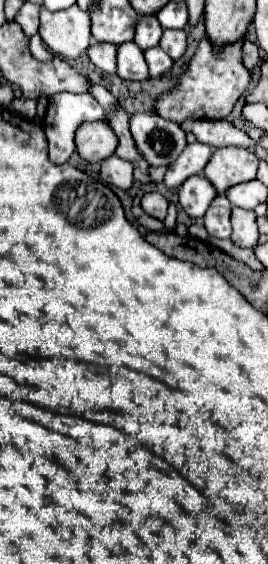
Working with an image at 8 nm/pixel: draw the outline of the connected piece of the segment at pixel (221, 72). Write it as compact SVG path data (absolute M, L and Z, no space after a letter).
M205 36L199 42L199 48L189 64L189 70L181 76L179 86L173 92L167 92L165 96L161 96L157 100L157 108L155 108L157 114L167 120L173 120L177 124L187 118L221 120L221 118L229 116L237 98L251 84L251 72L243 66L243 60L241 60L241 44L243 44L243 40L239 40L237 44L229 44L229 48L215 54Z

